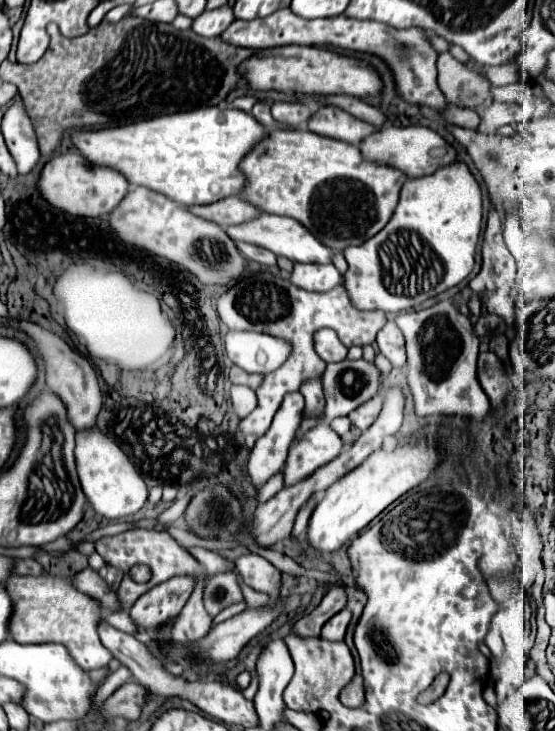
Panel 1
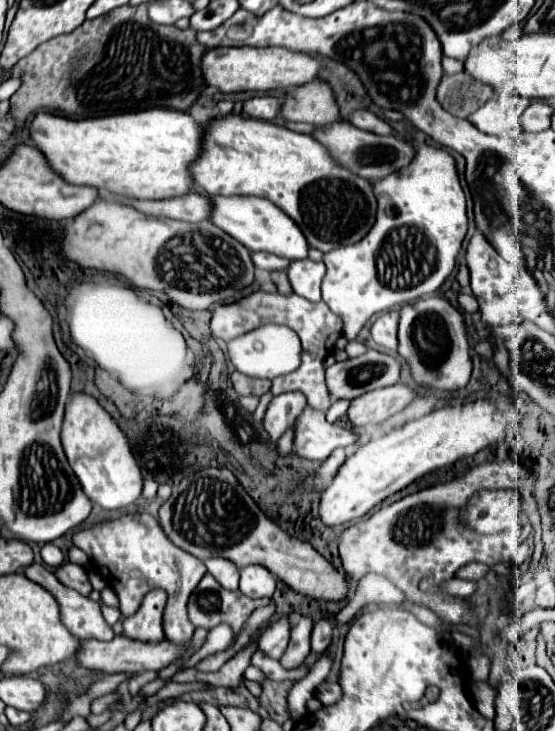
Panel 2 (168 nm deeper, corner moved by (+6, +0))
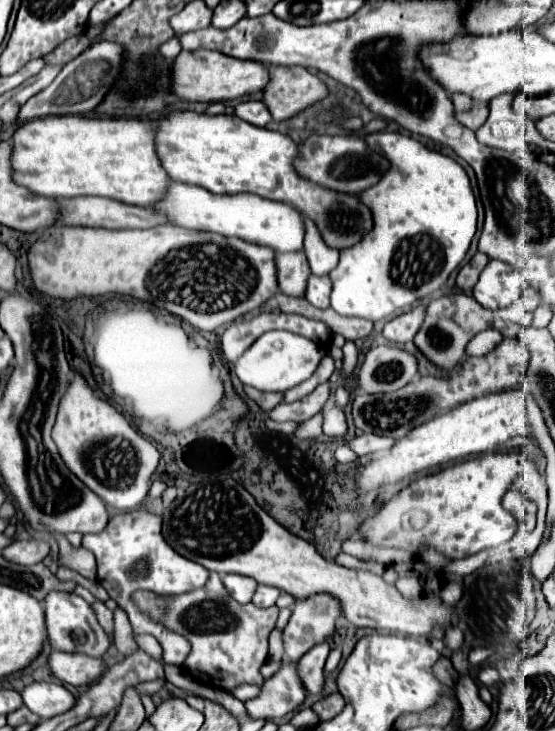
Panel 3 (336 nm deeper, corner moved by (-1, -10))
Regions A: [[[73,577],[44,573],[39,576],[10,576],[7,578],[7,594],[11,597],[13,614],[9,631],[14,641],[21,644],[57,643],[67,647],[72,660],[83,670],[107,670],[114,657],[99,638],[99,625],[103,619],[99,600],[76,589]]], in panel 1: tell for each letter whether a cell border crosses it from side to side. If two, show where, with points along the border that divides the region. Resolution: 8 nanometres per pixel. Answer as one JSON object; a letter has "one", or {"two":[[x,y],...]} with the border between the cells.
{"A":"one"}

